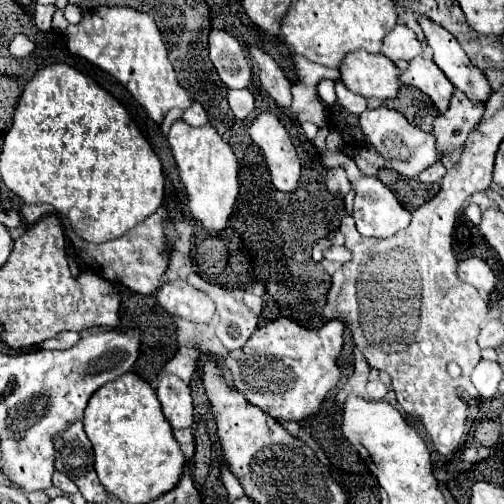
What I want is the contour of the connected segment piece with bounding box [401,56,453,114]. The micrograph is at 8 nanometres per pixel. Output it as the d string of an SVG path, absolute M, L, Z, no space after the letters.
M421 56L413 58L409 62L409 68L401 72L401 82L405 86L419 88L423 94L427 94L441 114L449 110L453 84L433 60Z

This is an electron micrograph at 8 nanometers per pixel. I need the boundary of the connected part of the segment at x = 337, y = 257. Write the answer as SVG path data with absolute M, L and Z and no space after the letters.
M329 246L329 248L323 252L323 258L325 258L325 260L339 262L339 264L345 264L345 262L351 260L351 252L349 252L345 246Z

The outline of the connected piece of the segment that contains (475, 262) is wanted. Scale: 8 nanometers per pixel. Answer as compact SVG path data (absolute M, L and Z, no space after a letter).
M467 258L461 260L457 266L457 276L461 280L465 280L467 284L475 286L477 290L485 290L491 292L495 288L495 274L491 272L491 268L479 260L479 258Z

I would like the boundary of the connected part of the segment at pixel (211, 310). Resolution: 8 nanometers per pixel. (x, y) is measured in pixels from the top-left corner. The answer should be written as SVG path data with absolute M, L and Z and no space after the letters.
M183 280L167 282L153 298L165 312L191 322L209 322L215 314L215 302Z

